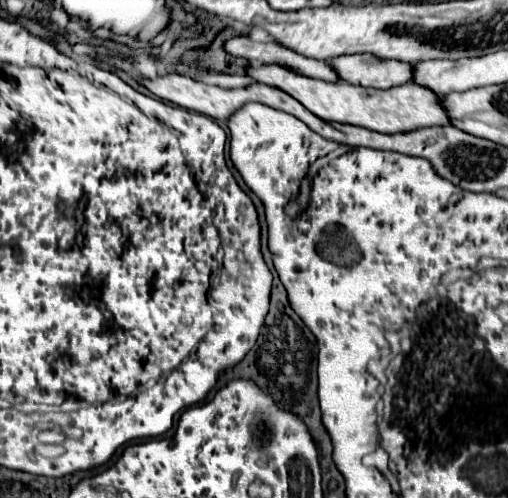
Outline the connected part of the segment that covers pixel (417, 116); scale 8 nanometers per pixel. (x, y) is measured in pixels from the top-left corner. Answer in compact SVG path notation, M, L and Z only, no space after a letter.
M262 65L262 67L246 67L246 75L252 77L256 83L264 83L270 87L276 87L280 91L286 91L294 99L298 99L308 111L316 113L320 119L330 123L348 123L358 125L366 129L376 129L380 133L404 133L414 131L422 127L434 127L434 125L448 125L448 115L440 105L440 99L426 87L404 83L398 87L390 87L386 91L382 89L364 89L356 85L348 85L344 81L328 83L312 77L298 75L294 71L288 71L280 65Z

